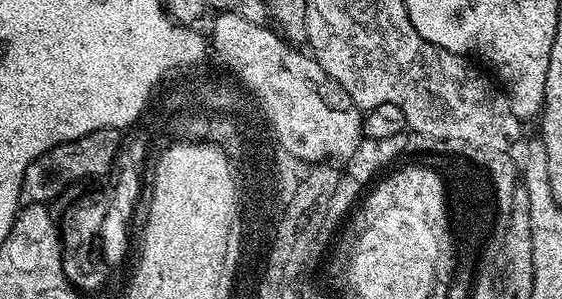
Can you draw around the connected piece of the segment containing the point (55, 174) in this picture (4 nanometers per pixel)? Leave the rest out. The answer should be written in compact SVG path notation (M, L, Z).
M97 129L80 139L72 139L68 143L60 143L44 155L32 159L24 171L22 180L22 205L46 205L53 197L61 195L62 191L76 181L85 177L105 178L114 164L118 149L123 143L123 134L116 129Z

